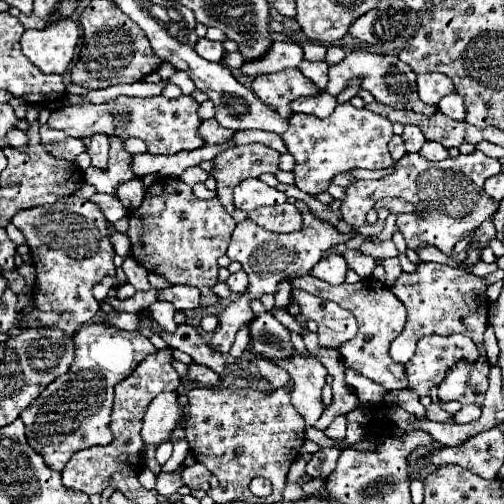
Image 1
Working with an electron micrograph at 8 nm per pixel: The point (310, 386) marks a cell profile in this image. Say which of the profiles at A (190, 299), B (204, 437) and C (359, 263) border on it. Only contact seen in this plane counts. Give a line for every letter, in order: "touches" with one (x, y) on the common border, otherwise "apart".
A: apart
B: touches (297, 410)
C: apart

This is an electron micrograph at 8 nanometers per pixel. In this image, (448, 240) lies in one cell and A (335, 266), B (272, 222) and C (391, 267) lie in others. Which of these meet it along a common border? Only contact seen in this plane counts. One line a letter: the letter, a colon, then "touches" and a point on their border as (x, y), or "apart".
A: apart
B: apart
C: apart

